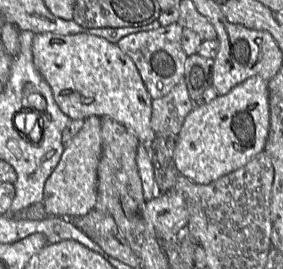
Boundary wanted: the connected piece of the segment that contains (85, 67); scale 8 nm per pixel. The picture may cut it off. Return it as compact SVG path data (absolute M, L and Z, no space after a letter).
M35 34L32 43L33 62L36 69L52 89L60 110L71 120L86 119L90 116L109 117L132 131L149 149L156 137L151 127L153 99L149 95L133 60L116 43L89 34Z

